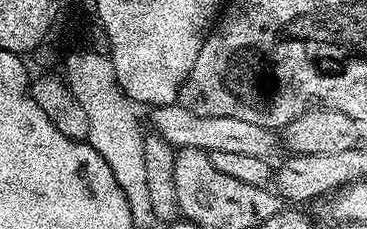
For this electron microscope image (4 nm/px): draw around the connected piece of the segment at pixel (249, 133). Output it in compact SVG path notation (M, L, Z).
M161 104L153 107L151 131L162 137L174 149L193 148L207 154L225 152L226 154L246 154L246 158L273 159L278 136L273 129L254 126L254 122L242 122L242 118L218 118L206 114L194 114L181 104Z

